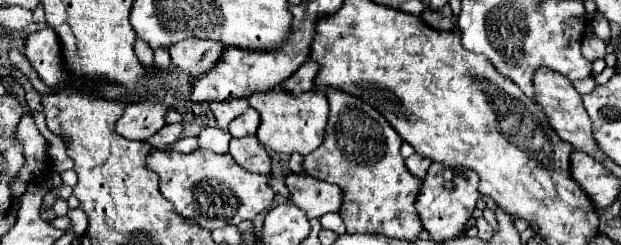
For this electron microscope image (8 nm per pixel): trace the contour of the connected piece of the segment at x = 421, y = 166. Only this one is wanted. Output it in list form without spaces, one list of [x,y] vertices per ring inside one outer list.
[[[414,153],[414,155],[410,155],[408,157],[408,171],[414,175],[414,177],[418,177],[418,179],[424,179],[426,177],[426,171],[428,171],[428,167],[430,167],[430,159],[426,159],[426,157],[422,157],[422,155],[418,155],[418,153]]]

